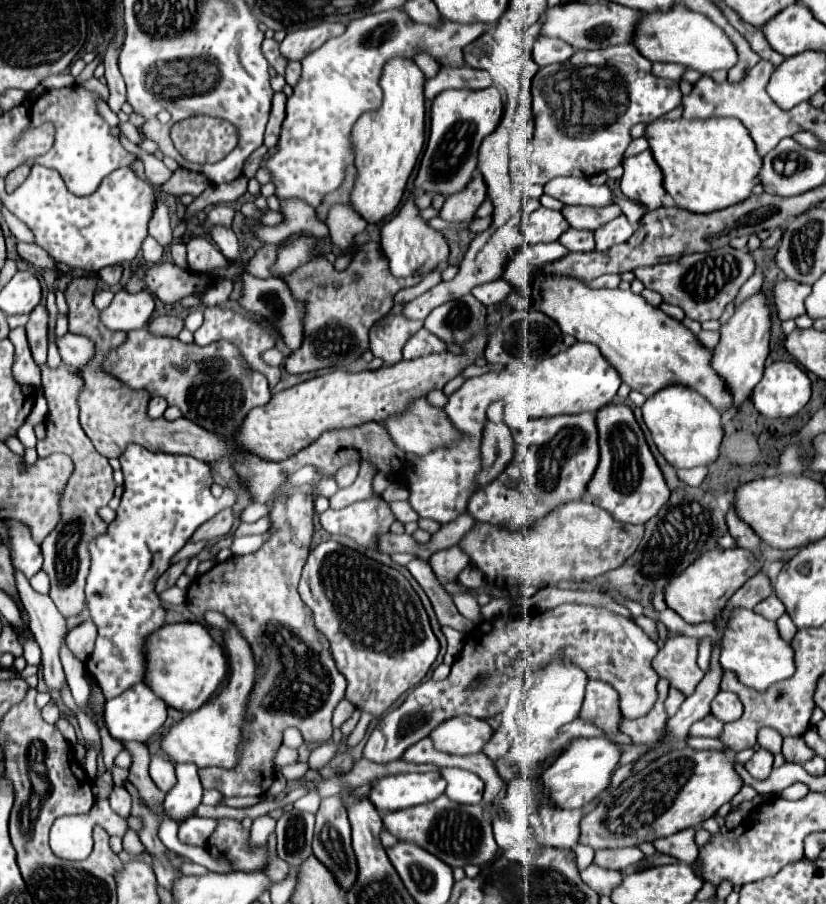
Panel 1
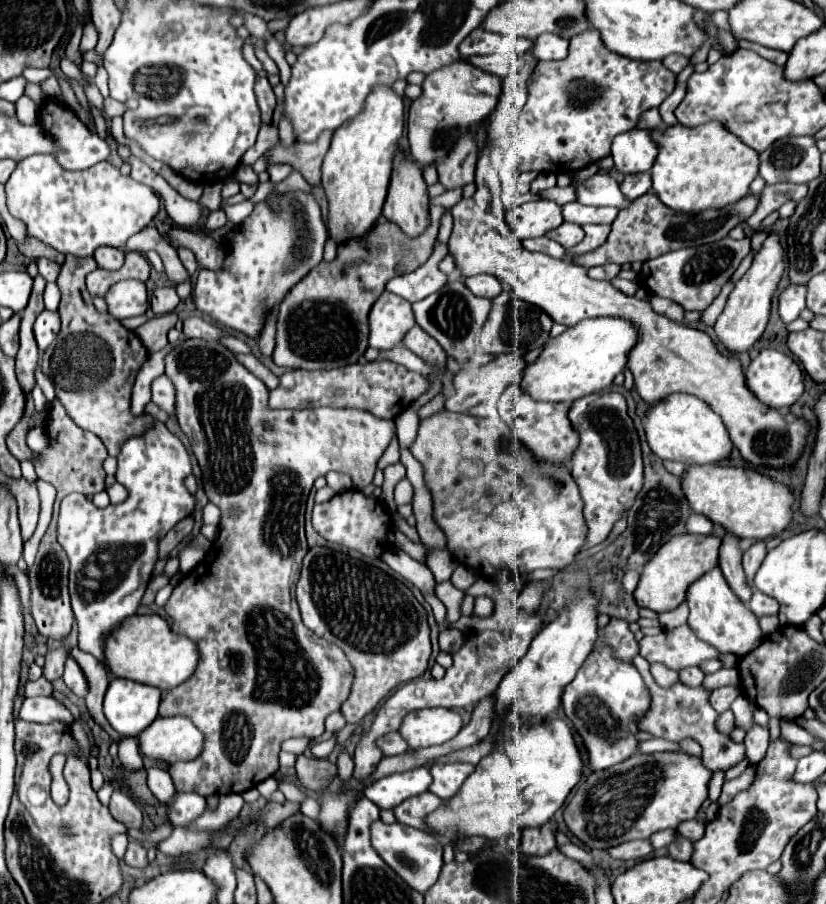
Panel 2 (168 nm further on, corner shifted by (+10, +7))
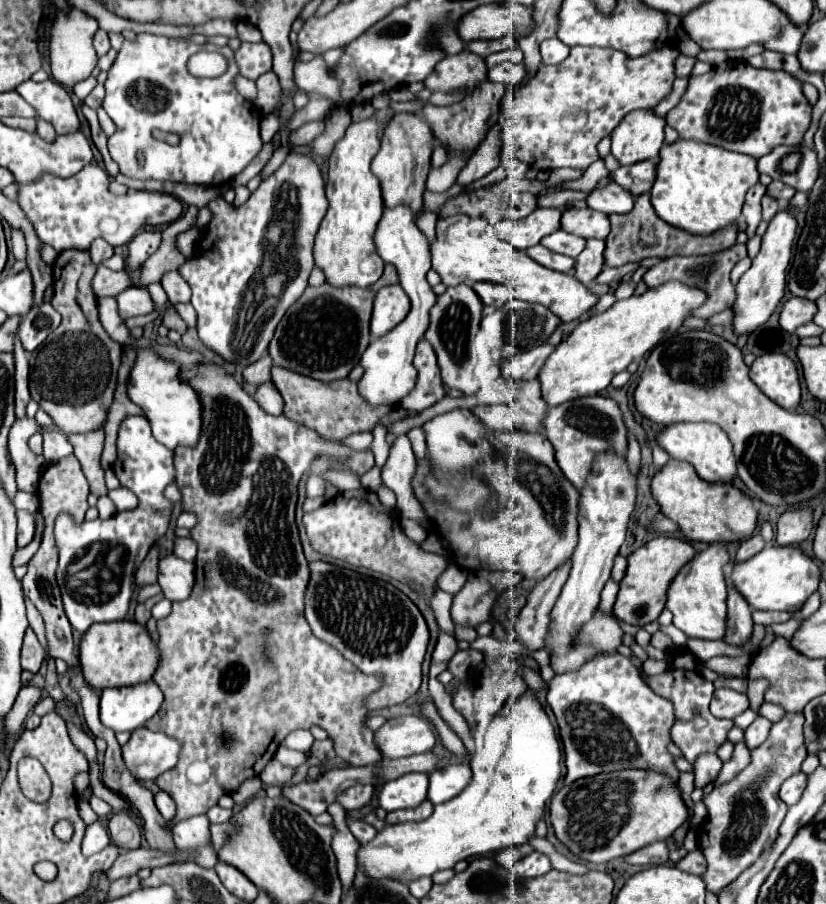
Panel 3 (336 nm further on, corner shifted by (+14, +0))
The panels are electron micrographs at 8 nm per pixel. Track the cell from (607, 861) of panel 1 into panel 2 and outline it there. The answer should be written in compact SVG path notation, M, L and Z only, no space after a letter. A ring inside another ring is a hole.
M630 840L630 842L624 842L620 846L614 846L608 850L612 858L620 858L620 860L640 860L640 858L646 858L654 852L650 840Z

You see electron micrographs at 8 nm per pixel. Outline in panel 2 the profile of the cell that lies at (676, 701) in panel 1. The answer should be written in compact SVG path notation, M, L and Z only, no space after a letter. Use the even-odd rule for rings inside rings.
M650 664L650 672L652 672L654 680L664 688L672 686L678 680L678 672L672 668L666 668L664 664Z

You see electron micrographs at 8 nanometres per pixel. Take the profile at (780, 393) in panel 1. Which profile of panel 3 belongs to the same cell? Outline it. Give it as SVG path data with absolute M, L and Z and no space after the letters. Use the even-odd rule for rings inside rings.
M766 353L756 357L750 367L750 379L758 389L784 409L796 409L800 403L800 379L792 359L782 353Z

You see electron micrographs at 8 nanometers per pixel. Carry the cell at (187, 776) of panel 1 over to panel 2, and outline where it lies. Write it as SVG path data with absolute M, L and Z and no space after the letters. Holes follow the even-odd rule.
M182 792L176 794L172 800L172 808L170 808L170 820L174 826L190 826L196 818L200 818L206 810L206 798L190 792Z

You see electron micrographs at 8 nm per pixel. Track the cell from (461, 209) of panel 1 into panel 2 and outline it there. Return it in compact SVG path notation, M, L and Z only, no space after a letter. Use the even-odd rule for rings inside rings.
M472 126L464 136L460 136L456 148L452 148L452 152L438 164L438 178L448 190L474 182L480 148L476 148L472 132L476 132L476 126Z

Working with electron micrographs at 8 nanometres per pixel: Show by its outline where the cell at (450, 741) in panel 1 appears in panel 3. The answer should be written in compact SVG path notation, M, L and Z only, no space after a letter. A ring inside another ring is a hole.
M404 715L388 719L376 731L376 743L384 757L398 759L416 753L426 753L436 745L438 737L432 723L424 717Z

